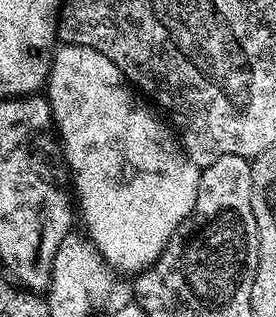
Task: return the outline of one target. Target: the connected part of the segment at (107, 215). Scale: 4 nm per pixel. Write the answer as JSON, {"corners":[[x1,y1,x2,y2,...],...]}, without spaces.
{"corners":[[73,43,55,48,50,60,46,98,52,106,52,120,60,136,71,186,76,186,75,198,79,214,80,211,84,214,84,223,88,226,88,238,109,268,139,273,151,267,164,252,178,225,191,215,198,197,201,168,190,161,169,124,133,90,114,61,94,49]]}

